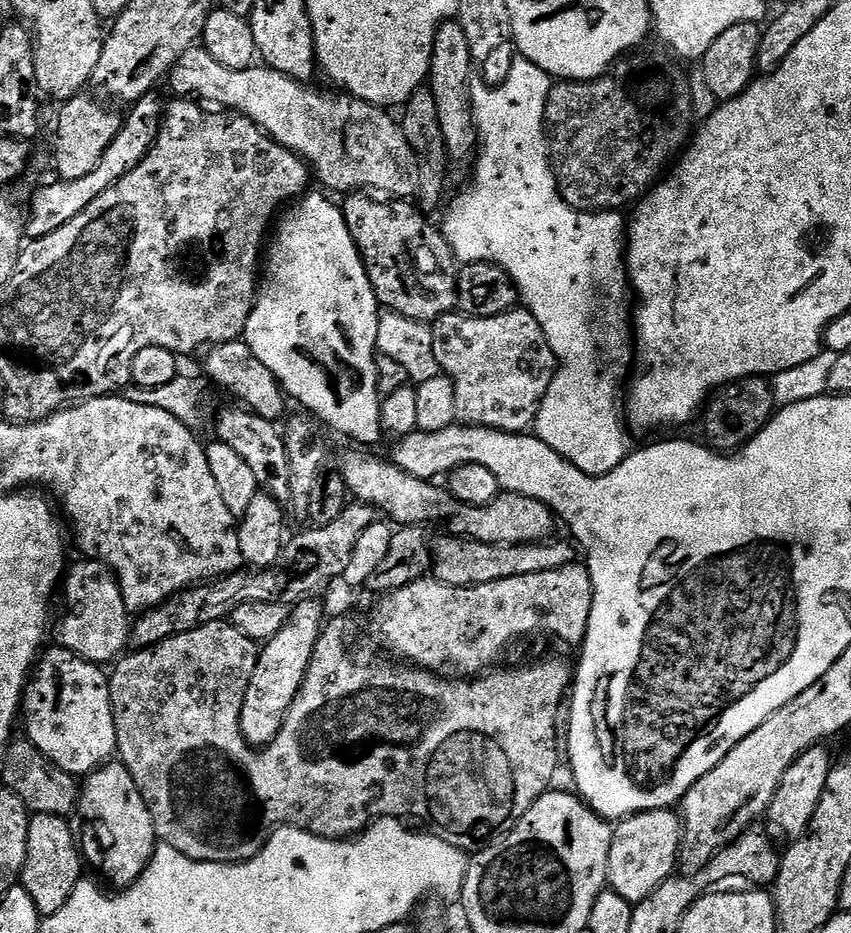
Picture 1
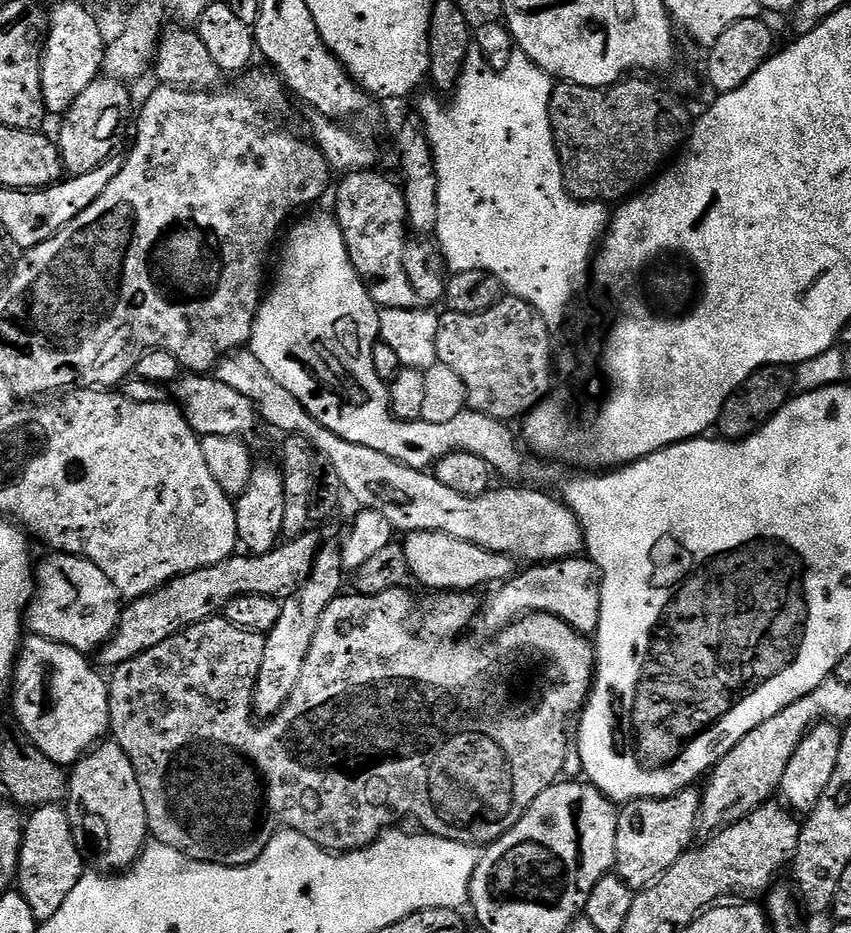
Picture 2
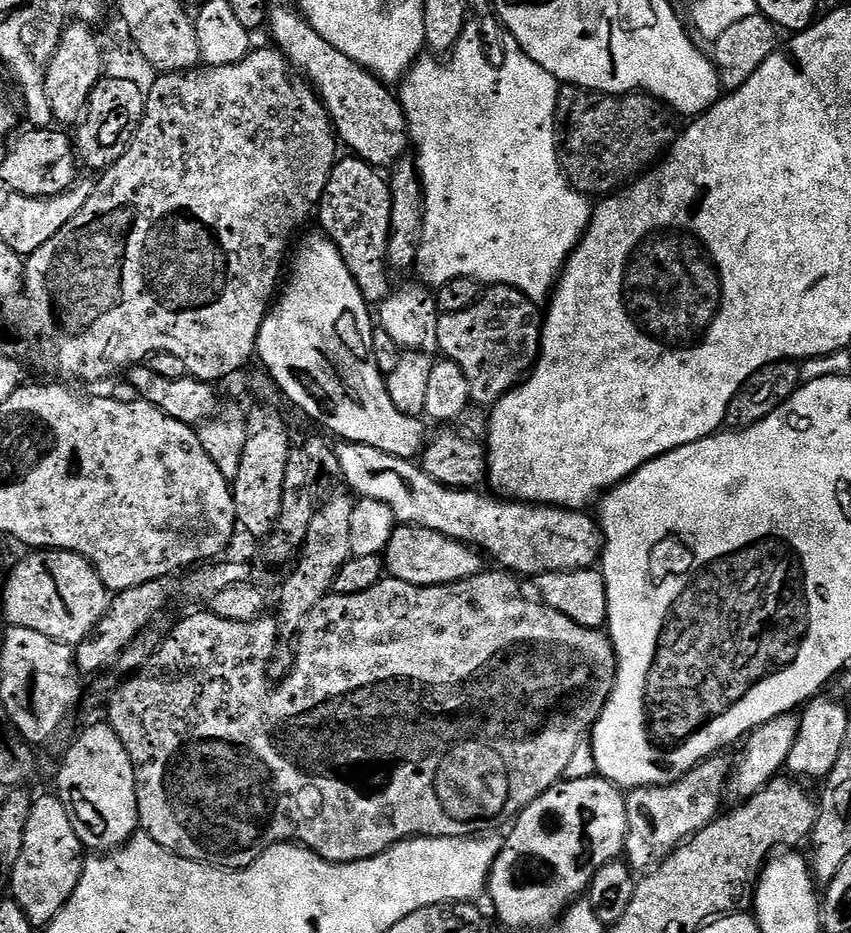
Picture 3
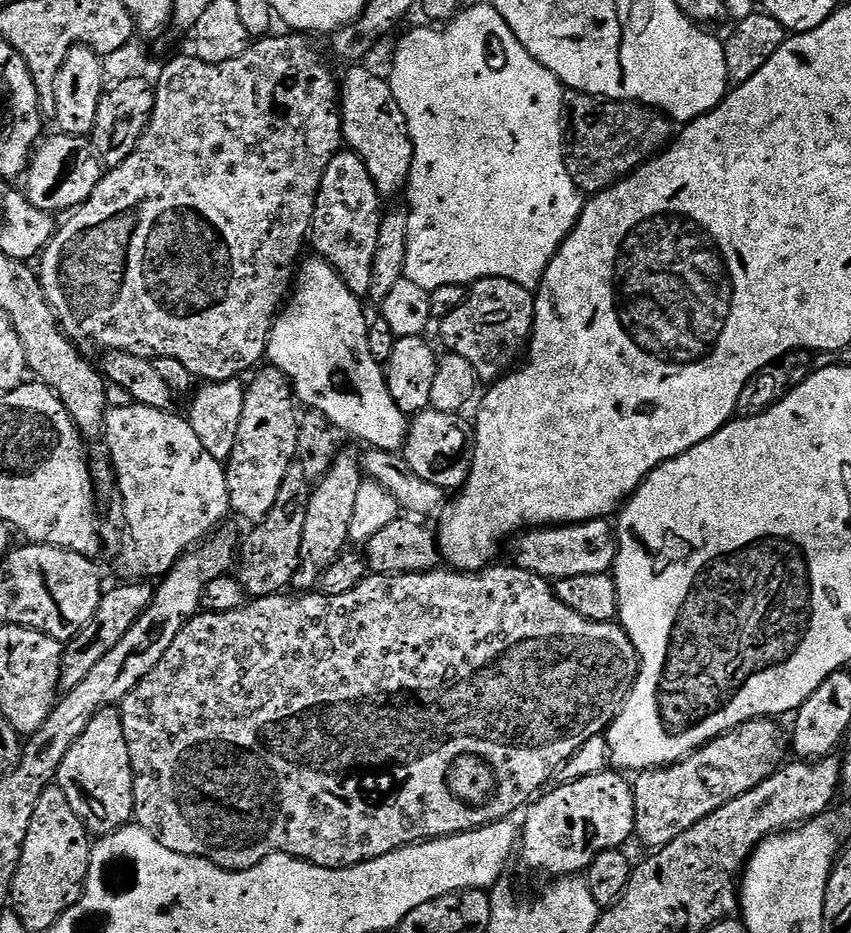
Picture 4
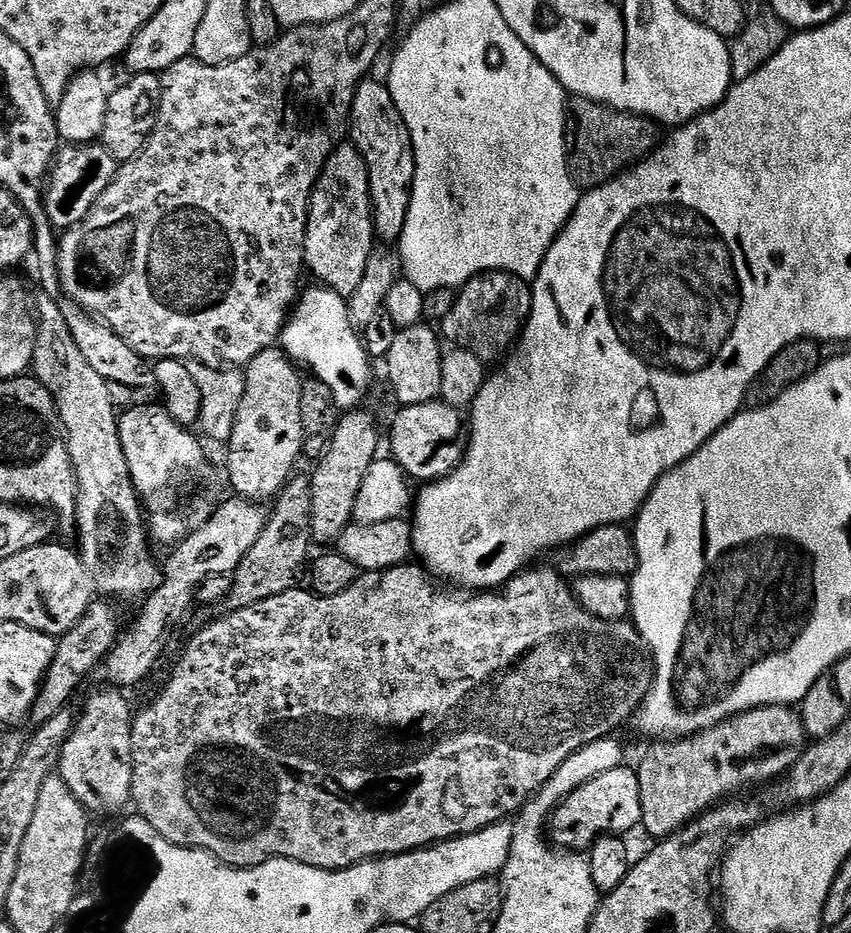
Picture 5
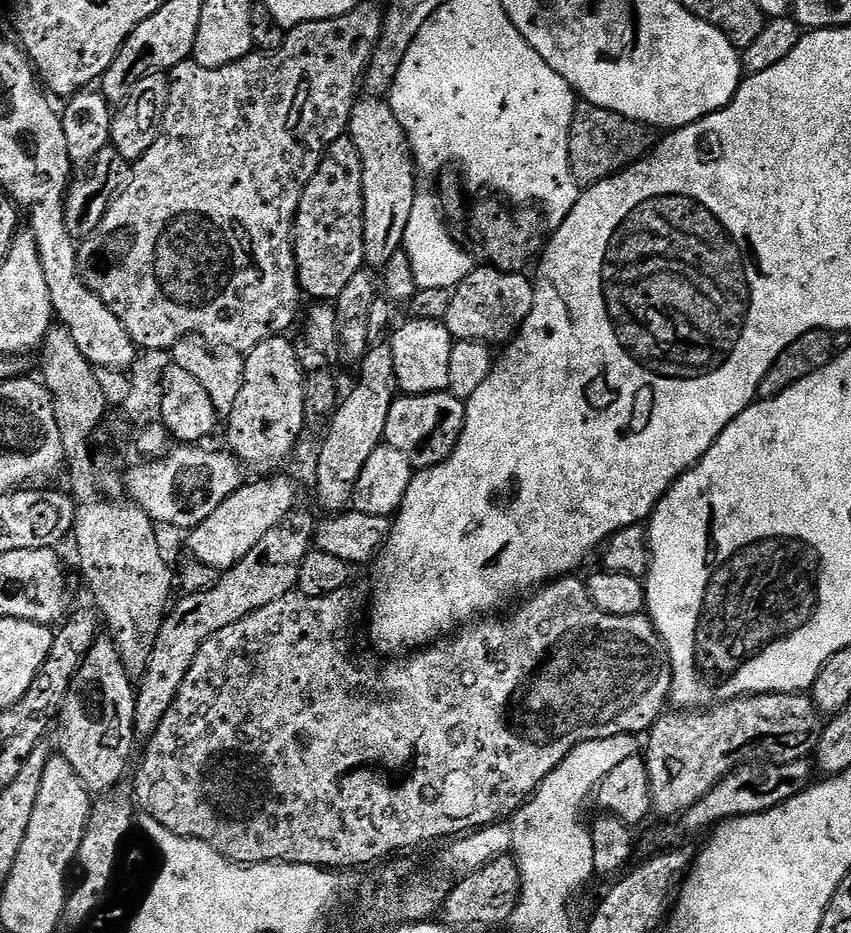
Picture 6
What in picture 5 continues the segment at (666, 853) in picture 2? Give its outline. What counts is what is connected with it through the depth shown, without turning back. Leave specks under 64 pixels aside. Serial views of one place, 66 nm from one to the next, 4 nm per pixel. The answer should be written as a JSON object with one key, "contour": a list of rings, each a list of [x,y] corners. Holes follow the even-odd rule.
{"contour":[[[786,704],[751,708],[718,726],[695,732],[693,736],[653,743],[656,745],[649,750],[648,757],[638,764],[643,831],[655,838],[673,836],[685,824],[692,823],[696,817],[736,794],[731,792],[759,780],[772,782],[783,777],[796,765],[809,743],[810,737],[799,711]]]}

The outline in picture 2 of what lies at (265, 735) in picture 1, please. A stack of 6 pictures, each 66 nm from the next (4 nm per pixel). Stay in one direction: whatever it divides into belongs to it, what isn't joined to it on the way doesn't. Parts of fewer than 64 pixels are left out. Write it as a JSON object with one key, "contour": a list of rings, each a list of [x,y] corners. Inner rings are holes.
{"contour":[[[323,545],[316,554],[315,566],[307,579],[291,595],[285,597],[280,606],[278,622],[264,636],[262,666],[258,666],[258,678],[252,691],[252,710],[257,717],[271,718],[282,710],[282,706],[294,694],[298,678],[302,678],[302,665],[310,652],[310,642],[318,630],[318,622],[326,606],[341,593],[343,564],[340,552],[333,546]]]}

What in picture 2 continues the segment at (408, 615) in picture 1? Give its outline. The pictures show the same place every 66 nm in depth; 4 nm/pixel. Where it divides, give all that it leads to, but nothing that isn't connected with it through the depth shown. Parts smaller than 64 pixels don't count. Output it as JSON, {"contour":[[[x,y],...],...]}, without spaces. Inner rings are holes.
{"contour":[[[587,555],[571,556],[568,560],[554,560],[551,564],[528,566],[495,589],[478,612],[478,625],[484,634],[501,632],[507,624],[530,612],[545,612],[560,618],[576,632],[595,633],[602,610],[600,571]]]}

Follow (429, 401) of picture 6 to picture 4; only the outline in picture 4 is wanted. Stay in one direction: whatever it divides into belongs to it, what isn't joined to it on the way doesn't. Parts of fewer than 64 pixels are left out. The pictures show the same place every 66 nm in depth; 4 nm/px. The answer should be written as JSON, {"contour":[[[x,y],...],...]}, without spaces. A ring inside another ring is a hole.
{"contour":[[[431,406],[411,417],[402,455],[410,470],[414,470],[422,482],[430,482],[445,490],[458,490],[467,482],[468,471],[472,468],[474,424],[466,417],[458,412],[447,412]]]}

